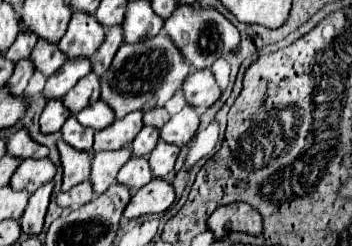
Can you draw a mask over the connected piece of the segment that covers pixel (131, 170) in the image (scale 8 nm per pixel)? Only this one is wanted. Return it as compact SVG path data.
M132 157L118 173L118 183L130 189L140 189L152 181L152 171L148 169L148 157Z

